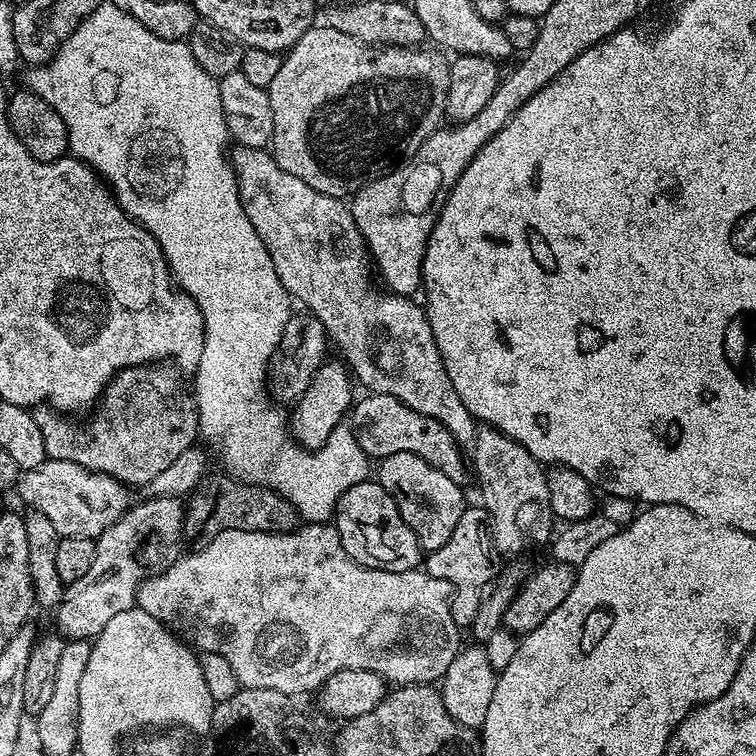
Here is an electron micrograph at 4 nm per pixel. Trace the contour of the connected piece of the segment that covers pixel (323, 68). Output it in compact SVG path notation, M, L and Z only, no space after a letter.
M313 26L306 34L302 34L302 38L298 38L298 42L293 48L288 49L278 66L278 74L275 76L274 82L270 82L267 90L270 98L270 114L274 114L274 130L270 148L278 166L282 166L282 170L294 174L294 178L302 178L302 182L306 182L306 186L314 186L314 190L318 190L322 194L348 198L355 194L362 185L368 184L374 178L386 175L397 164L412 157L418 150L418 146L422 146L425 138L441 127L446 116L446 98L450 90L450 60L443 51L432 46L421 48L372 47L359 41L358 38L344 34L341 30L329 26L322 26L322 28Z

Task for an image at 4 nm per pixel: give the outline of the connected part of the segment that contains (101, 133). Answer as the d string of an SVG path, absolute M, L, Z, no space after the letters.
M101 2L93 10L91 16L84 17L74 30L74 34L70 34L70 38L63 40L60 47L52 53L52 59L47 64L29 67L27 71L27 91L38 94L38 98L50 102L50 106L54 106L54 110L58 110L58 114L62 114L62 122L66 122L66 130L68 131L68 152L83 160L85 164L89 164L97 174L103 177L108 187L112 189L112 195L120 203L120 208L132 220L139 222L156 239L162 254L166 258L168 268L172 272L173 281L178 285L181 292L185 292L190 298L194 298L198 310L202 310L204 345L202 346L202 358L194 373L194 379L196 379L194 399L196 414L200 418L199 435L203 439L205 436L216 447L221 462L229 468L225 469L235 479L245 484L260 484L274 490L282 498L286 498L286 502L294 505L297 513L305 521L331 521L336 511L336 504L342 498L342 494L346 494L346 490L350 490L350 486L358 486L358 482L369 479L368 464L370 464L370 457L362 450L362 446L358 446L351 427L344 422L341 422L328 435L328 439L325 440L322 447L315 450L304 447L290 435L289 413L283 412L280 408L268 408L267 402L264 401L264 379L267 378L268 372L270 376L270 365L277 355L280 339L289 327L288 319L292 316L294 301L282 286L282 282L274 270L274 262L270 262L270 254L266 250L262 238L258 238L258 230L254 230L254 226L250 222L250 218L246 216L246 210L242 206L240 185L236 183L236 169L232 167L230 159L230 133L222 106L222 94L217 77L206 74L206 70L202 70L198 58L194 58L191 43L183 40L158 38L158 34L146 30L146 26L142 26L142 22L130 18L130 14L118 10L118 6L114 6L110 2Z

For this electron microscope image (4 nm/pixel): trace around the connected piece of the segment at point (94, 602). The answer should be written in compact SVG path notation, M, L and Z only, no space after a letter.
M154 496L144 498L144 501L133 503L128 511L118 517L112 526L96 537L94 560L90 570L73 584L67 585L59 604L54 609L56 624L61 633L68 640L92 640L117 614L122 610L137 607L136 592L141 583L157 572L163 572L172 563L179 560L182 555L180 549L180 532L185 531L184 513L185 505L175 496Z

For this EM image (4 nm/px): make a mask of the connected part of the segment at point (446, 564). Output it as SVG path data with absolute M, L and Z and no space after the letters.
M483 506L475 507L465 507L462 518L458 518L458 526L454 526L447 542L443 546L438 546L438 550L427 553L426 556L427 572L434 578L444 580L452 589L450 614L454 618L454 622L461 626L472 625L478 614L480 601L484 599L486 589L493 583L492 556L494 557L494 549L488 511Z

